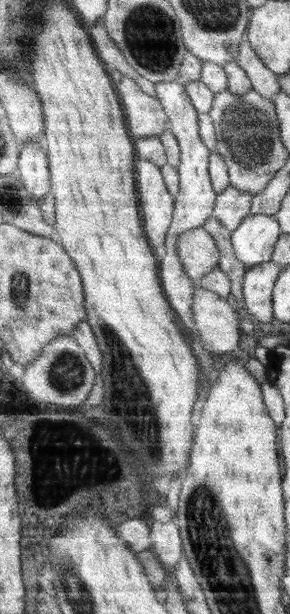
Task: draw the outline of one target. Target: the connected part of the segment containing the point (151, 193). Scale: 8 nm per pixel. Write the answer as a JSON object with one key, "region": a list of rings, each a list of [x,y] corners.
{"region":[[[136,162],[140,173],[140,203],[144,210],[144,229],[151,245],[156,248],[167,240],[175,213],[175,196],[167,186],[162,169],[155,162]]]}

